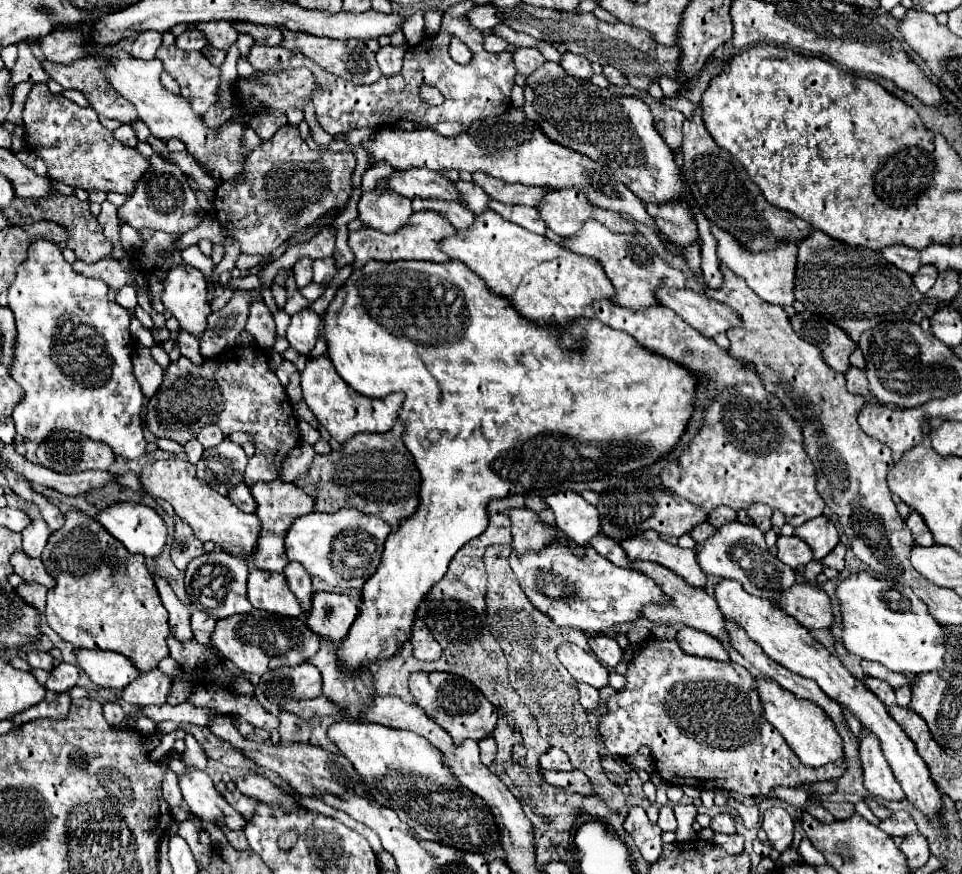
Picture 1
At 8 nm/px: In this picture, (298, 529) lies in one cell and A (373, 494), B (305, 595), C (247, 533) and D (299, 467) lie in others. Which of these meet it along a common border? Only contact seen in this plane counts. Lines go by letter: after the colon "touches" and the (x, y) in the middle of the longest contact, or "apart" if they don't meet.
A: touches (358, 511)
B: touches (302, 565)
C: apart
D: apart

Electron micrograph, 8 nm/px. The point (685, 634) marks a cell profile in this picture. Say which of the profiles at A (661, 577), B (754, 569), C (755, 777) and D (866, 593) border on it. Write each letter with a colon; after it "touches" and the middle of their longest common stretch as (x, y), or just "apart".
A: touches (702, 631)
B: apart
C: touches (697, 655)
D: apart

